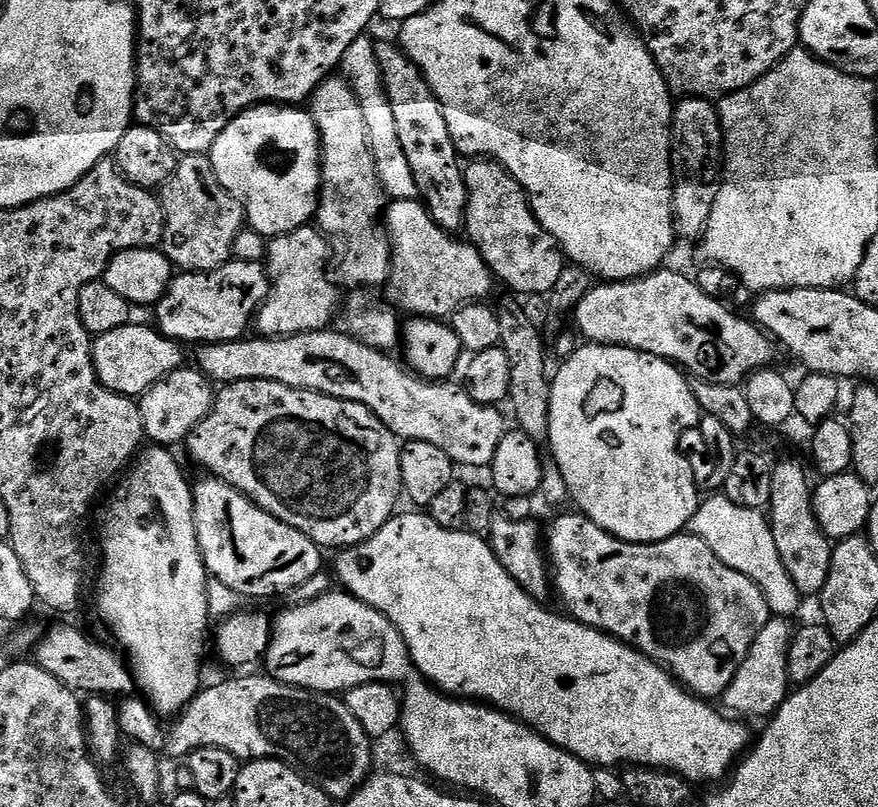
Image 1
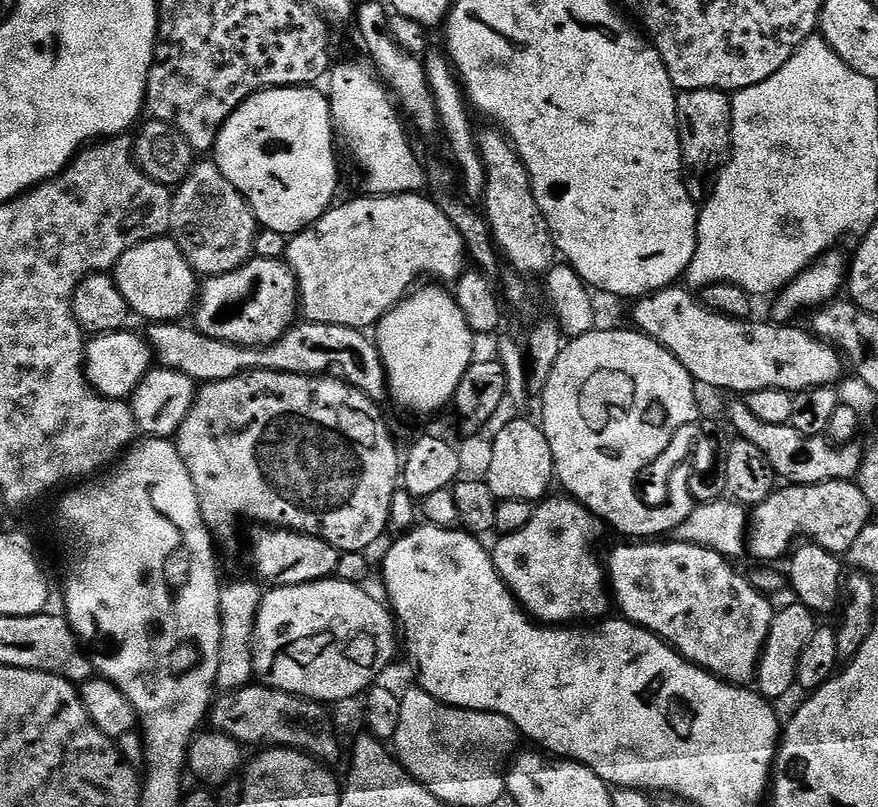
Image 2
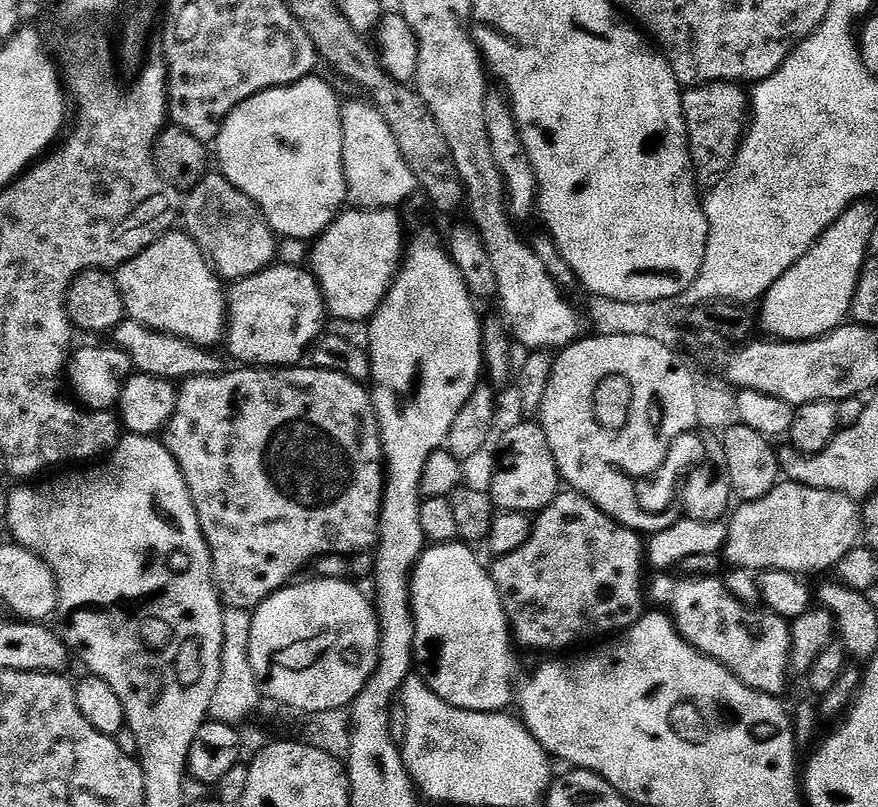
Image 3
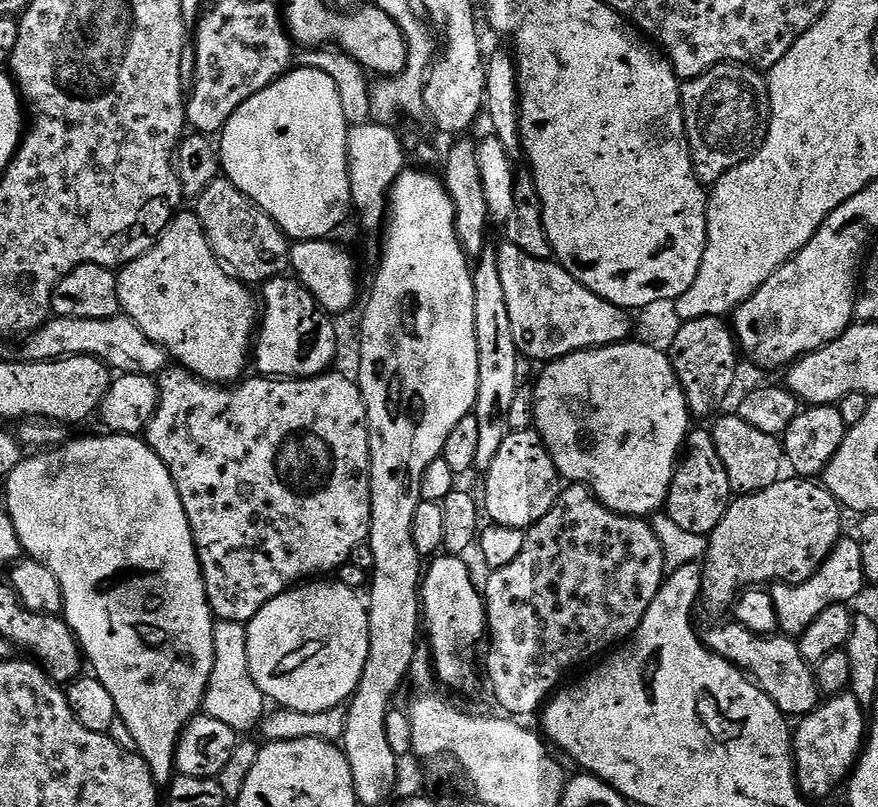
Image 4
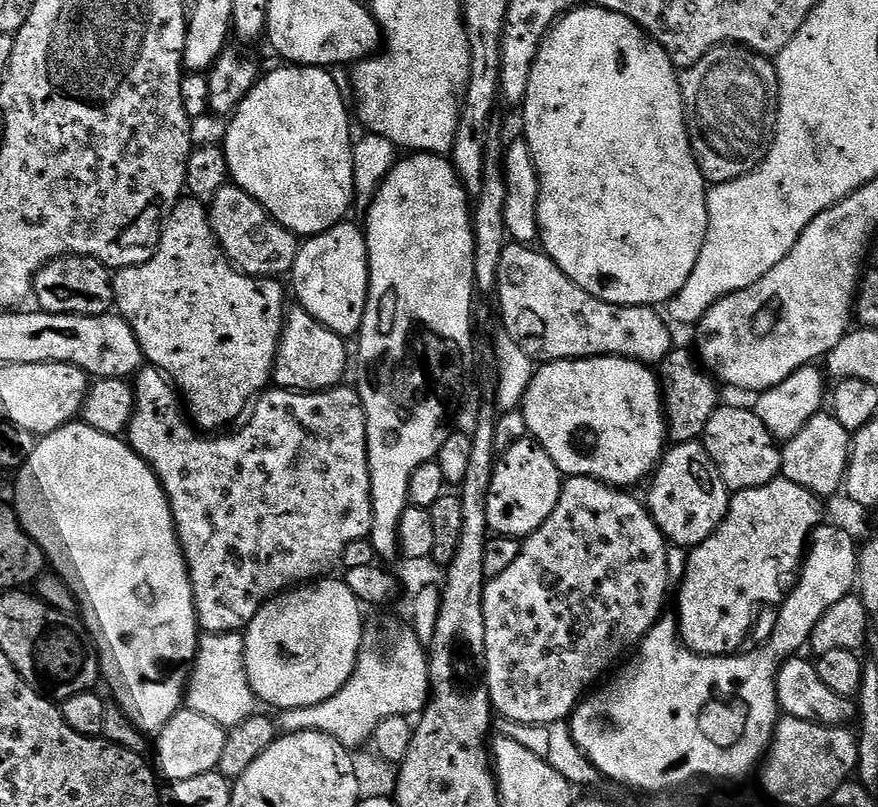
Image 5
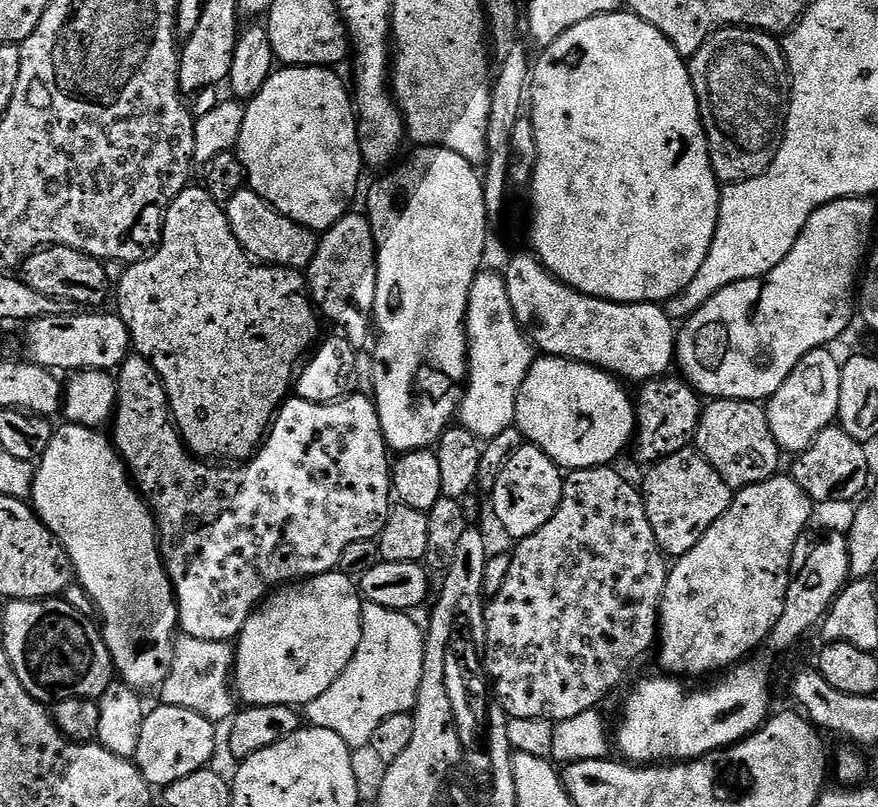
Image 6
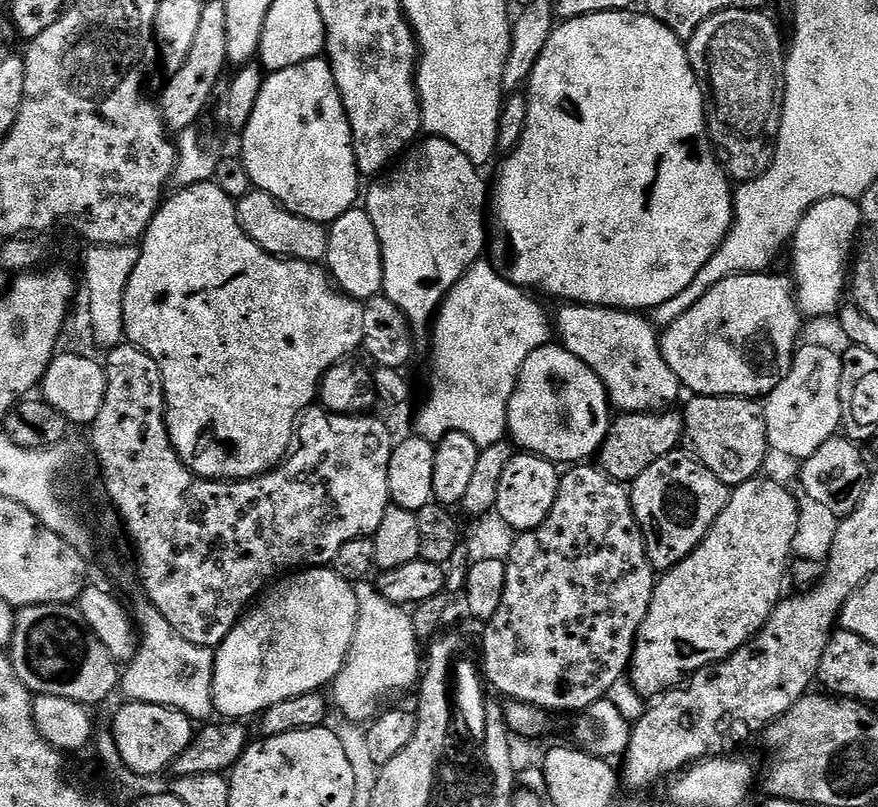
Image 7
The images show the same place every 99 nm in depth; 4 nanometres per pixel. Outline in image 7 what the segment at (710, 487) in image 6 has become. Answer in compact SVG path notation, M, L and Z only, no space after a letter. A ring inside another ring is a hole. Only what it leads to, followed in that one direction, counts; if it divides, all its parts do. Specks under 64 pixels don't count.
M677 450L666 454L666 458L658 458L650 470L638 474L638 478L630 485L632 509L638 518L638 526L646 542L646 554L657 573L669 572L678 566L689 554L708 537L708 532L714 526L718 514L728 505L730 495L729 485L723 484L712 471L696 459L695 455L683 456L683 451Z

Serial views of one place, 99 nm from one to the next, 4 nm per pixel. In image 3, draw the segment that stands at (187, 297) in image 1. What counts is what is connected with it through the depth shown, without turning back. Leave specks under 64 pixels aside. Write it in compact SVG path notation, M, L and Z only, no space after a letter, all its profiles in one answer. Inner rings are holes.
M276 262L250 278L235 281L226 292L226 345L240 366L299 365L325 331L324 320L326 309L320 285L304 266Z

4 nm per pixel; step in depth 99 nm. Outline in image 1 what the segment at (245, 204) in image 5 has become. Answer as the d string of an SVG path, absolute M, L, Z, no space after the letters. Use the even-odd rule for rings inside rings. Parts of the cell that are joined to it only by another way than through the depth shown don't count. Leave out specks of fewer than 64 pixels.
M207 155L184 156L158 195L164 208L162 251L177 269L209 272L233 259L235 239L246 226L244 206L218 182Z

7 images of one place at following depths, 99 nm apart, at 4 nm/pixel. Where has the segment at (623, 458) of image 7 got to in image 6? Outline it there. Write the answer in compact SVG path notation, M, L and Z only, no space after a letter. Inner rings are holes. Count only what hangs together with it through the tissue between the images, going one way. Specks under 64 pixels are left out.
M665 374L658 380L649 380L639 389L639 392L640 400L638 396L638 401L634 406L636 409L634 448L636 444L637 462L644 464L643 466L651 466L666 459L670 454L685 451L695 441L702 411L702 397L687 380L676 374Z

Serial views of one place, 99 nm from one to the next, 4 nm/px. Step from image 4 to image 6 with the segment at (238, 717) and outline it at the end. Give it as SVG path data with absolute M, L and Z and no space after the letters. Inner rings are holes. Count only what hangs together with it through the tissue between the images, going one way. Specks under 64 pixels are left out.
M179 635L173 643L171 670L159 689L159 699L163 704L182 706L183 709L201 714L212 723L225 723L236 712L236 698L230 687L234 667L235 649L231 643L206 642Z

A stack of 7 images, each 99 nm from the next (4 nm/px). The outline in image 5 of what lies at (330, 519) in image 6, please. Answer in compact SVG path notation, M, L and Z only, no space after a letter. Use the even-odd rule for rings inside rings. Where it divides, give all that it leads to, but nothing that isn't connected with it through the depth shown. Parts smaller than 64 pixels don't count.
M144 366L136 373L134 377L136 405L134 414L128 423L126 439L128 445L154 470L154 474L160 480L160 485L164 487L164 493L170 502L170 510L176 523L176 533L184 551L184 560L188 564L188 573L196 603L196 617L205 633L239 633L241 630L247 629L249 622L256 617L261 606L271 600L273 596L283 593L293 586L315 581L317 578L331 573L328 571L335 564L337 566L341 563L341 556L349 544L371 537L372 487L370 486L370 466L368 465L366 414L360 401L359 391L355 387L344 387L337 386L326 392L293 392L286 388L273 387L271 390L265 391L255 401L254 407L251 409L252 417L250 417L250 412L247 419L235 430L232 430L237 430L237 432L201 434L186 415L186 408L176 385L160 369Z

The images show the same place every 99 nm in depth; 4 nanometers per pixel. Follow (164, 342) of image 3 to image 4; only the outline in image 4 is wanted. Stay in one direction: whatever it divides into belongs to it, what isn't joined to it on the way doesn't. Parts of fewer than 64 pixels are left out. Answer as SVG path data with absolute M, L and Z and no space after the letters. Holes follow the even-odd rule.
M123 314L105 320L56 316L48 319L36 331L27 333L24 342L24 352L28 355L25 357L32 362L59 360L62 356L93 356L107 364L113 373L142 374L153 378L170 364L168 352L162 346L150 342L150 338L138 330L136 323Z

